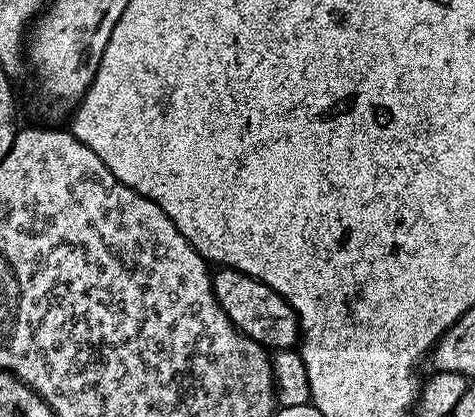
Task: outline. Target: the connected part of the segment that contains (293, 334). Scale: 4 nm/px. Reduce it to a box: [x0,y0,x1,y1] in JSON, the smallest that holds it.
[212,267,299,350]

